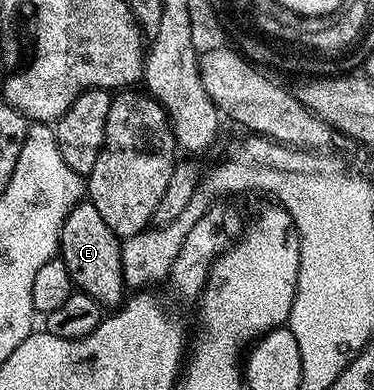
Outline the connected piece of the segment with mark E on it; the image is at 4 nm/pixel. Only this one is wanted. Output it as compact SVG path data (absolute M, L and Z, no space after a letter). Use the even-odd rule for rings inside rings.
M83 199L72 207L62 228L58 252L64 267L68 267L70 278L81 292L92 295L104 307L122 304L127 292L126 281L122 277L122 247L117 233L113 233L100 219L100 211L88 199Z

